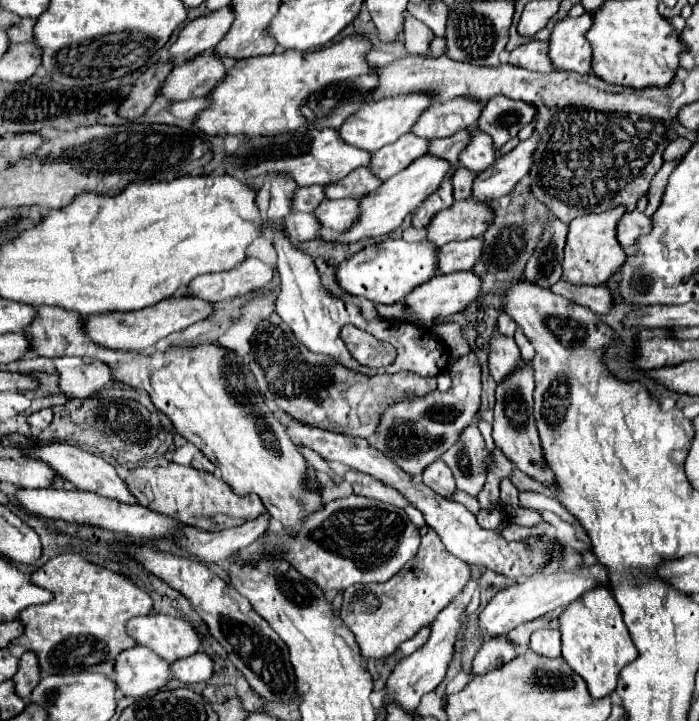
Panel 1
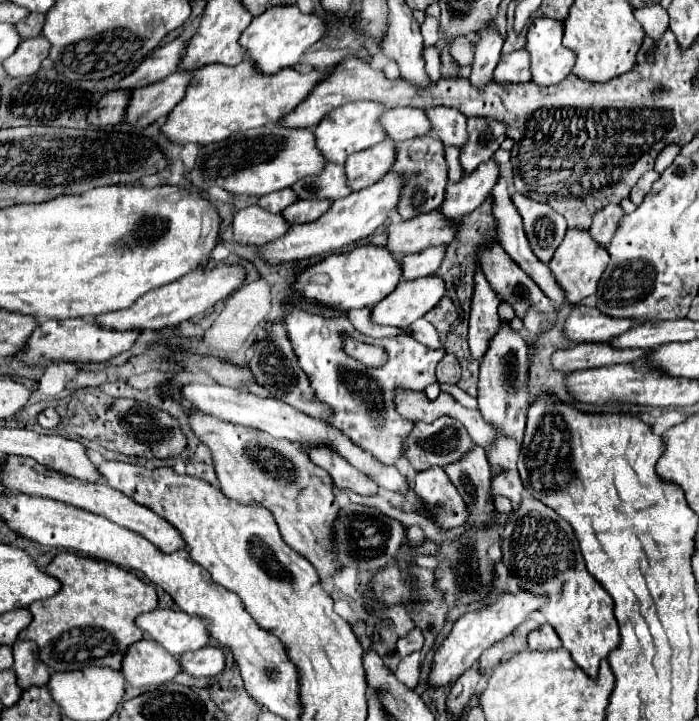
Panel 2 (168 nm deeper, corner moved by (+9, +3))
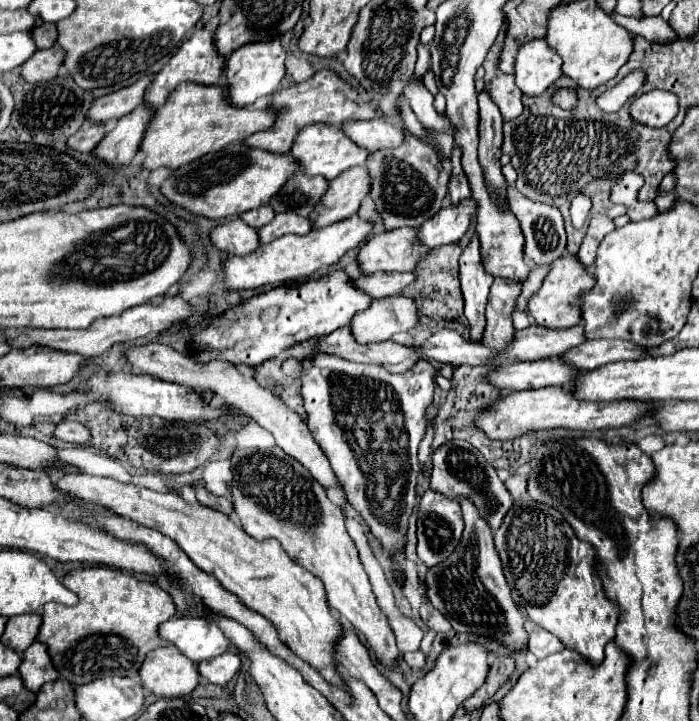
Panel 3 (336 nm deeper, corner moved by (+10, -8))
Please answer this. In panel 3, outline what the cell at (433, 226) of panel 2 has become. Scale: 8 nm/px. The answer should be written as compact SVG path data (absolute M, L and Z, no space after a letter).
M398 228L372 236L358 252L358 266L364 276L374 272L412 272L428 248L416 244L414 228Z

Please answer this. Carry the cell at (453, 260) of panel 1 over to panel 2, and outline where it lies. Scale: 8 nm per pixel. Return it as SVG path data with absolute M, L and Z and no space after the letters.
M435 245L429 249L423 249L421 253L409 253L401 257L403 265L403 279L419 279L435 275L441 261L445 259L447 245Z

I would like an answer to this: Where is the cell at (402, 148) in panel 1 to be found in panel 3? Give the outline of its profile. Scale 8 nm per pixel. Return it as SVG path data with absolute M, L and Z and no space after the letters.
M364 166L350 168L348 172L342 172L340 176L330 180L328 190L308 216L312 228L324 228L328 224L354 216L362 198L368 196L368 188L370 180Z

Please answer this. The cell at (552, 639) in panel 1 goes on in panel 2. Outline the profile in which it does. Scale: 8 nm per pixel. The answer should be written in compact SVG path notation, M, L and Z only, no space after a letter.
M549 623L533 629L533 631L527 635L527 643L529 643L529 649L539 649L539 651L559 649L559 647L561 647L559 637L557 637L555 629L553 629Z

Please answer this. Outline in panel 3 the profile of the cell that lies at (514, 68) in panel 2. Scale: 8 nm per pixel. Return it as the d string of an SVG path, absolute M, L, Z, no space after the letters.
M498 74L488 86L488 94L502 112L504 120L514 120L516 116L522 114L522 100L520 100L522 92L520 88L516 88L514 76Z

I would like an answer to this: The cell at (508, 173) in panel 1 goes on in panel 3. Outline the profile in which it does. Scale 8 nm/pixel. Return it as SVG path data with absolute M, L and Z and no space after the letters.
M472 198L464 200L458 206L450 204L448 208L440 208L436 216L432 216L426 224L418 228L418 240L428 248L458 242L466 234L474 216L476 216L476 202Z

